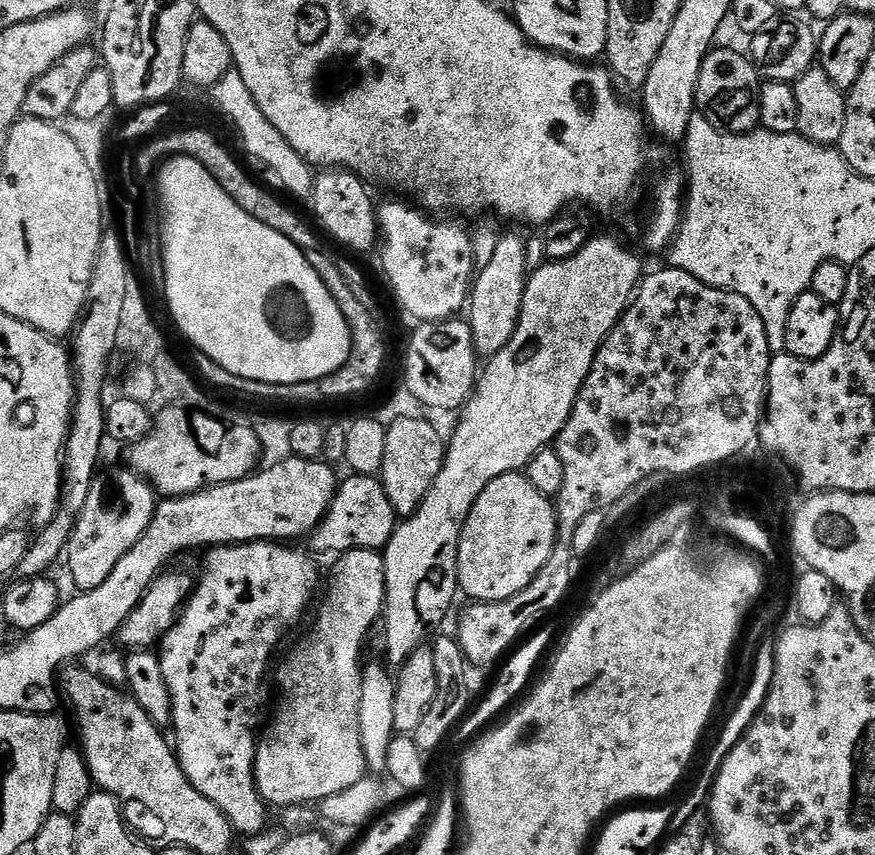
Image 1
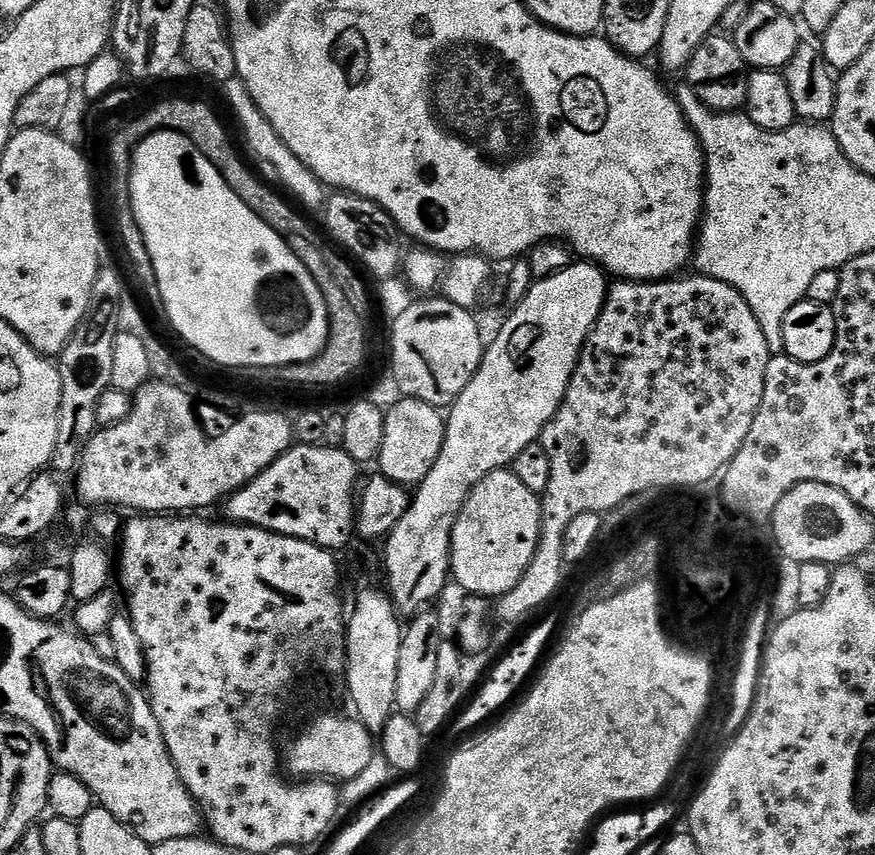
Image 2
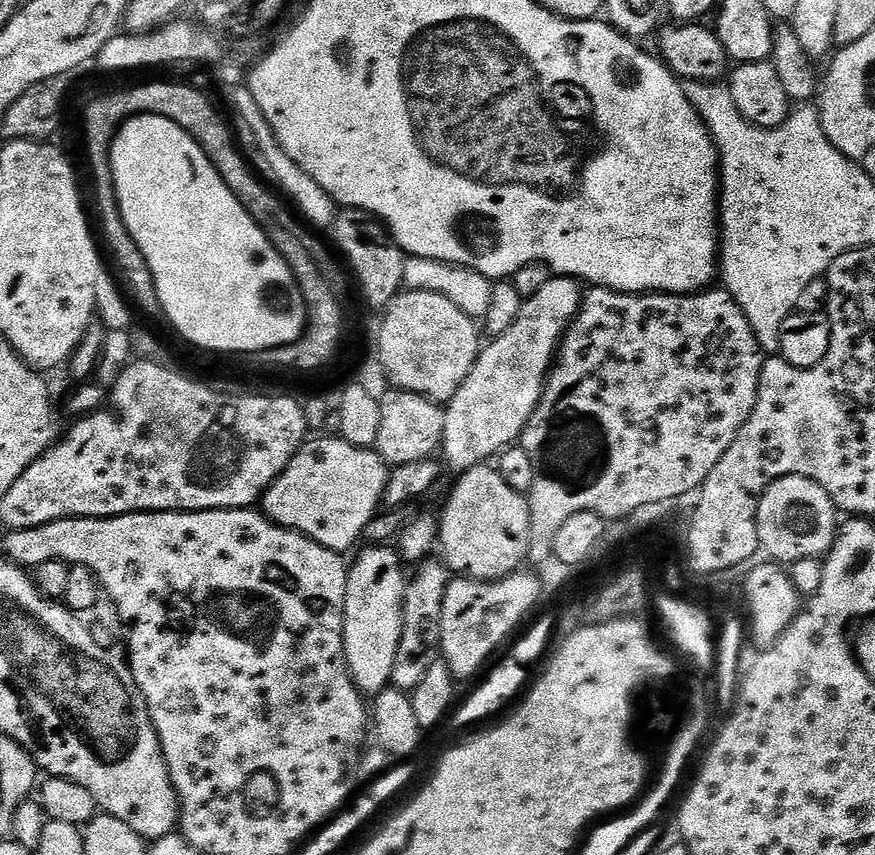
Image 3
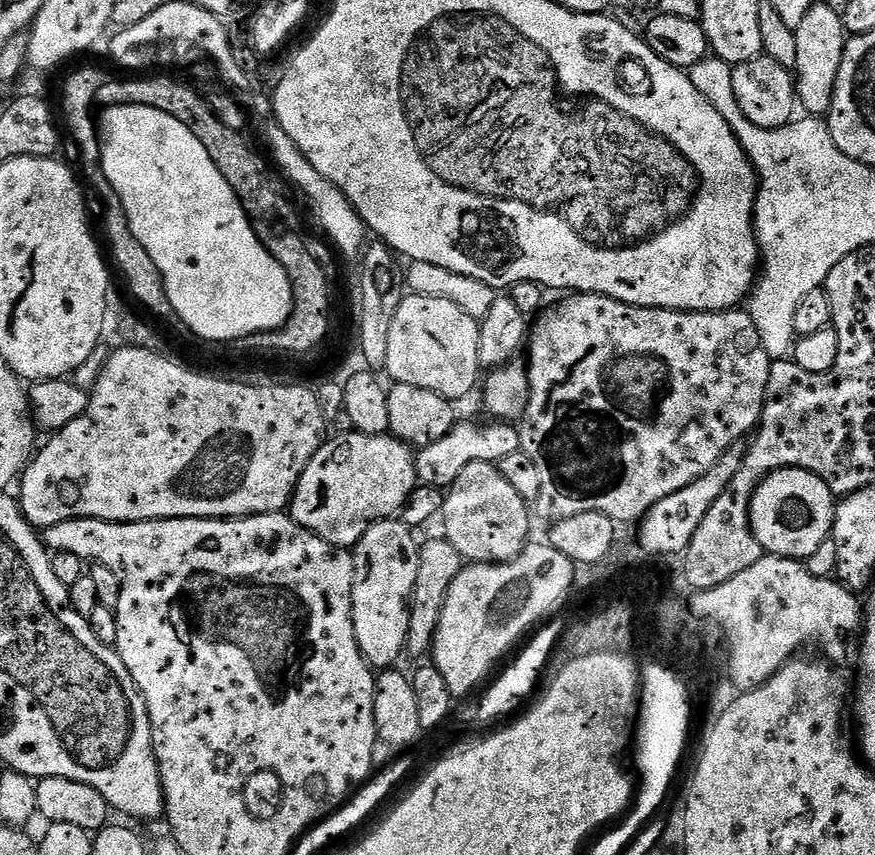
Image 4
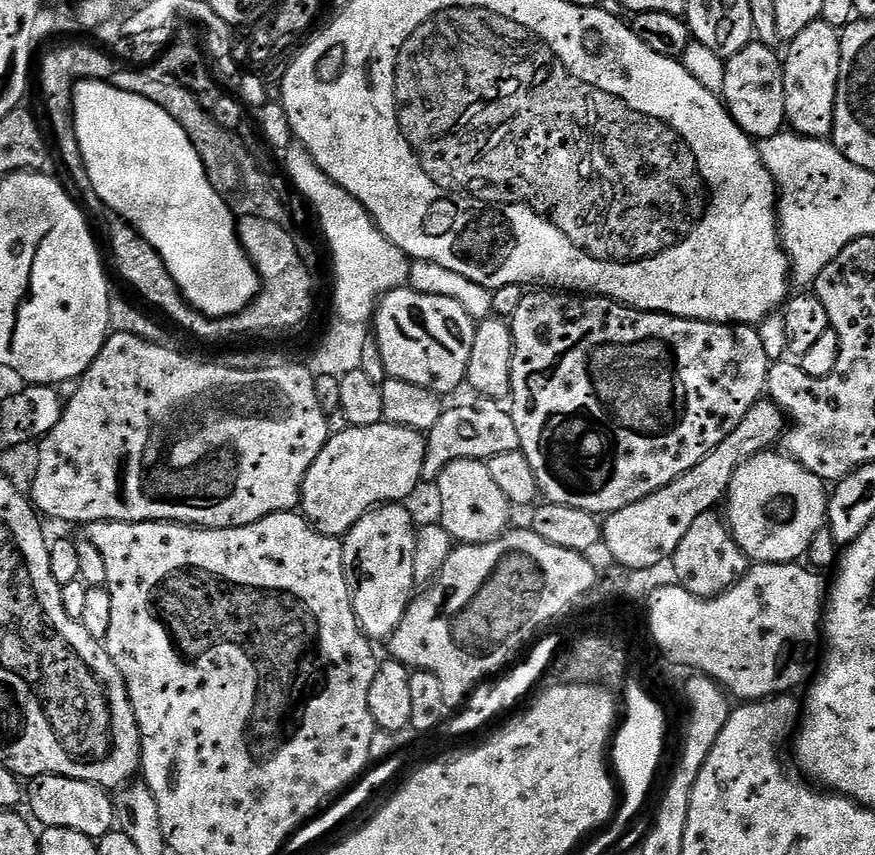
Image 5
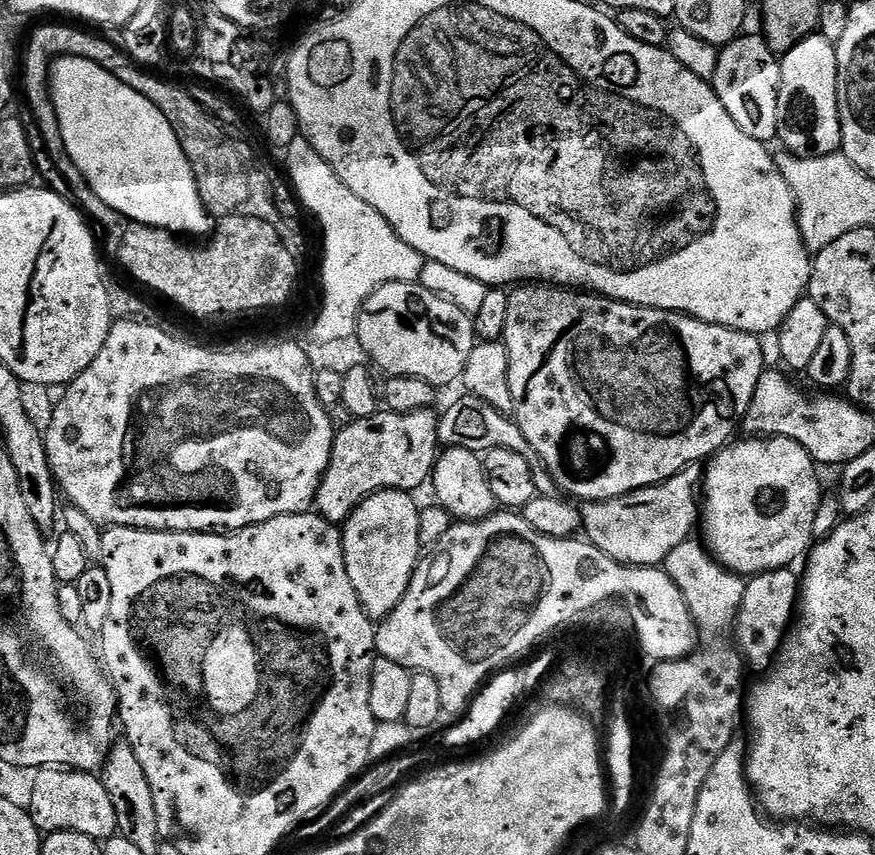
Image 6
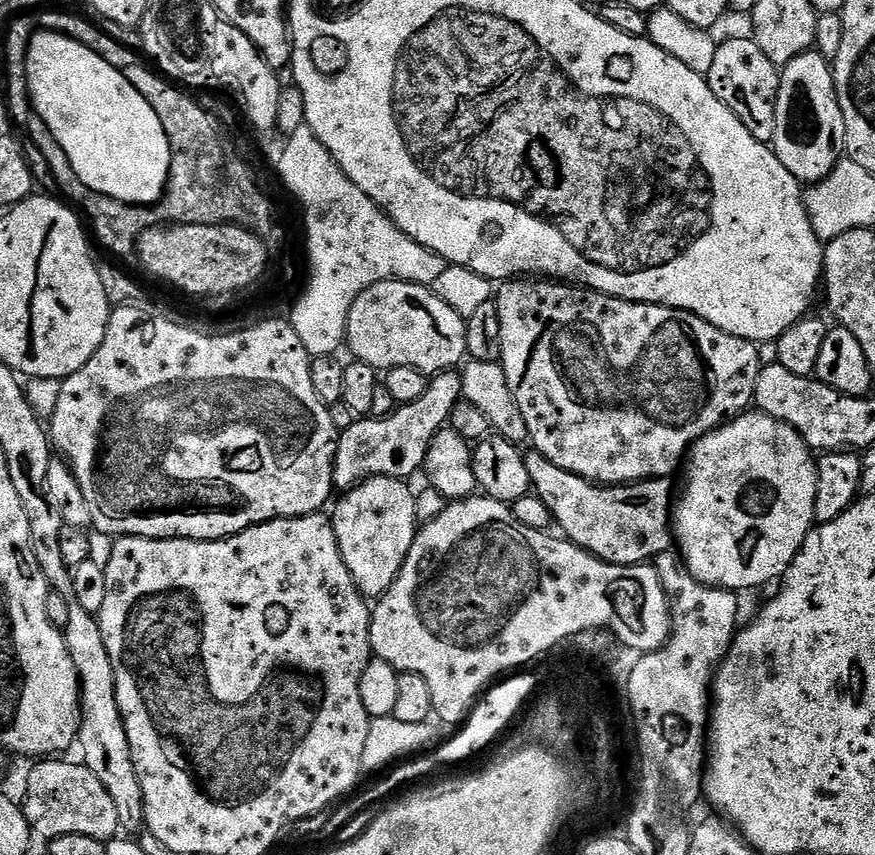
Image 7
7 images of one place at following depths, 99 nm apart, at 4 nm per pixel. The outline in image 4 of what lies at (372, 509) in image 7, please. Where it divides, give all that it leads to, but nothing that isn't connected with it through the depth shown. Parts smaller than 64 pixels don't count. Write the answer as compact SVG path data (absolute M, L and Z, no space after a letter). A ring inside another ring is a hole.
M389 518L369 524L360 535L352 554L352 621L354 634L360 647L361 654L369 665L376 670L388 670L405 651L408 632L408 600L414 590L414 578L417 575L418 562L416 561L417 541L412 541L413 529L399 519Z

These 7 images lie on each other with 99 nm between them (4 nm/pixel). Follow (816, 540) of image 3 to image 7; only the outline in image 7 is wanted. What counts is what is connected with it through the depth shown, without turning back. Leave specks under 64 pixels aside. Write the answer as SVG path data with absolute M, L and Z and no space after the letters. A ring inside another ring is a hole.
M741 414L736 417L734 422L723 423L718 430L708 432L702 440L696 441L686 460L688 489L681 496L679 493L678 508L680 504L680 513L677 511L674 516L674 524L678 529L678 548L681 553L686 554L686 563L690 572L703 584L710 584L714 588L729 588L737 594L743 593L743 588L756 588L759 584L768 584L772 579L775 581L777 578L783 577L785 570L792 565L792 559L796 557L798 550L804 545L809 532L816 524L814 502L816 501L818 464L810 455L808 443L802 440L790 425L778 422L778 418L770 418L763 414L752 415Z

